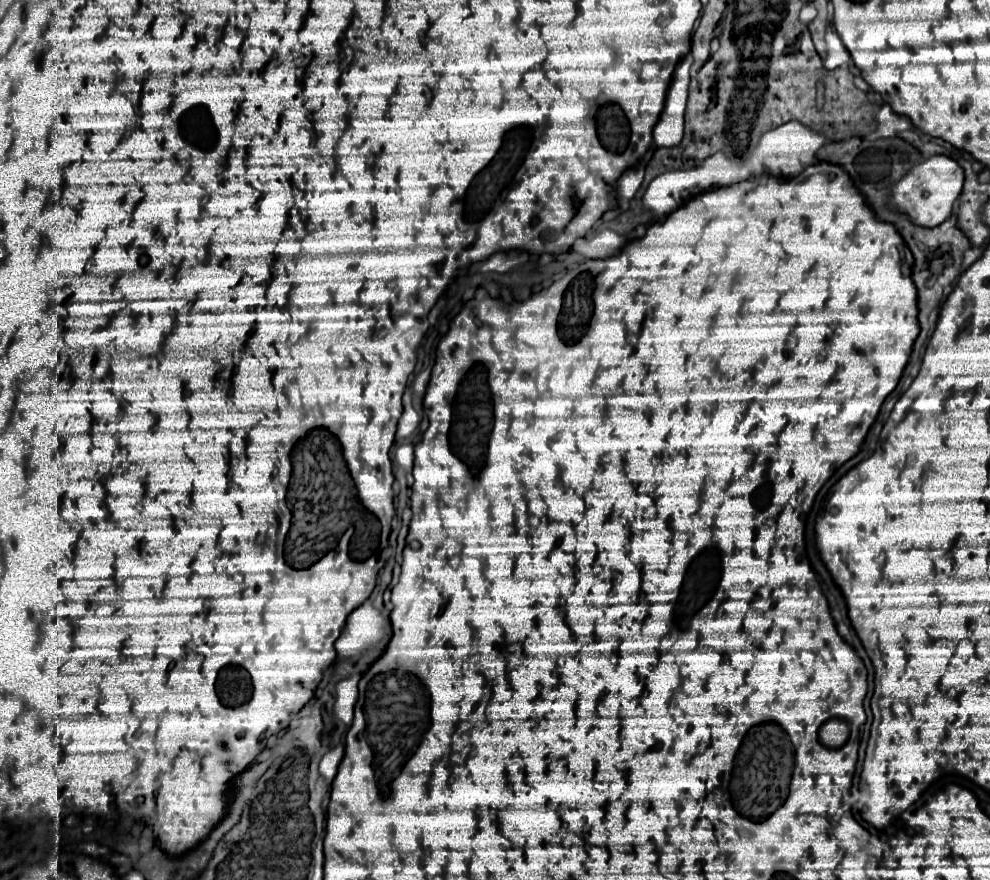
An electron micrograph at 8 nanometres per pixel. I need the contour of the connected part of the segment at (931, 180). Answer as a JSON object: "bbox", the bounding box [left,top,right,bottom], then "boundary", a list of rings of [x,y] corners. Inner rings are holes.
{"bbox":[891,154,963,226],"boundary":[[[937,154],[921,164],[917,164],[909,174],[905,174],[891,192],[891,206],[899,212],[905,212],[915,224],[933,226],[947,220],[951,214],[953,200],[959,196],[963,186],[963,168],[949,156]]]}

